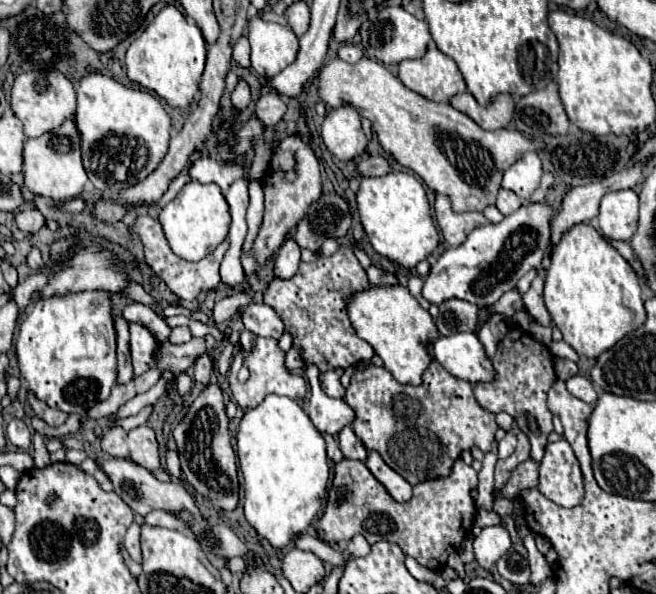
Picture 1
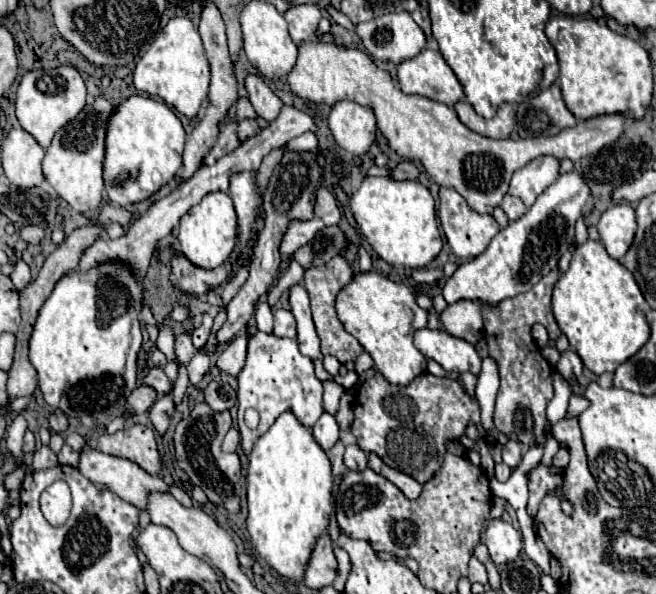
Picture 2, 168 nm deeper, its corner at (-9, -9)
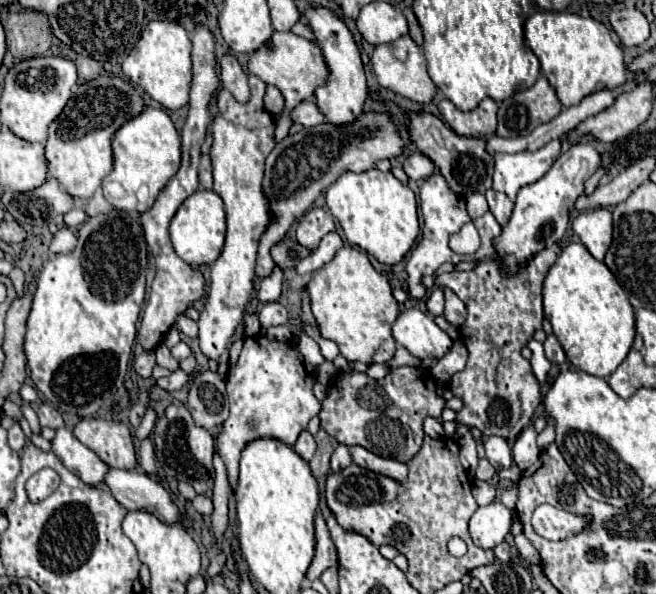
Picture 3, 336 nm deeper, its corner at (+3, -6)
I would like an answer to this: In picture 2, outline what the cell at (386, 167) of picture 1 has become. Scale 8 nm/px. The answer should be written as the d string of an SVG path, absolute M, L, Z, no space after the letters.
M402 161L402 163L398 163L398 165L390 171L390 177L396 179L396 181L406 181L406 179L416 179L418 173L420 173L420 171L418 171L416 163L412 163L412 161Z

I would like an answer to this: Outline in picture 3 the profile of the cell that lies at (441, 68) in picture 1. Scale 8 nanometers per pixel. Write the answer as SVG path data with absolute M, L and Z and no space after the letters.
M408 34L400 36L398 40L394 40L390 44L378 44L374 48L374 54L372 54L372 70L374 70L374 76L376 76L380 86L390 88L392 92L402 94L414 102L426 102L428 104L436 94L436 86L432 84L432 80L426 72L424 52L420 46L416 46L412 42L412 38Z

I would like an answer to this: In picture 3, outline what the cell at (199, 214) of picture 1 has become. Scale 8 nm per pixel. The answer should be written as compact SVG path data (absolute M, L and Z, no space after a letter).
M198 190L190 198L186 198L170 224L170 238L176 254L192 266L212 264L224 248L224 236L226 236L224 202L212 190Z

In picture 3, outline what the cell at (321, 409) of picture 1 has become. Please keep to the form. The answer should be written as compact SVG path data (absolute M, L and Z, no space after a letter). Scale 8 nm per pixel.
M304 430L304 432L298 436L298 440L296 440L296 444L294 444L294 452L296 452L300 458L304 458L306 462L310 462L310 458L314 456L314 452L316 452L316 442L314 442L314 438L310 436L308 430Z

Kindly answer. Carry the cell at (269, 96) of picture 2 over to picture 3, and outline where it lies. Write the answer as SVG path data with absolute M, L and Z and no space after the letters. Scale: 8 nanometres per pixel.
M224 54L220 60L220 82L238 102L248 100L248 76L244 74L238 60L230 54Z

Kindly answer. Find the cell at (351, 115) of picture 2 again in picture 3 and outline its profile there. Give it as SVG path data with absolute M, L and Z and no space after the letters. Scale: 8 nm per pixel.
M310 6L302 14L308 20L308 26L314 34L314 42L322 50L322 56L324 56L324 62L328 68L326 82L316 88L316 100L318 100L316 104L318 104L320 112L324 112L328 122L332 122L332 124L352 122L362 112L364 100L368 98L364 66L362 66L362 58L360 58L360 50L354 42L354 34L346 26L346 22L336 16L336 12L332 8Z

